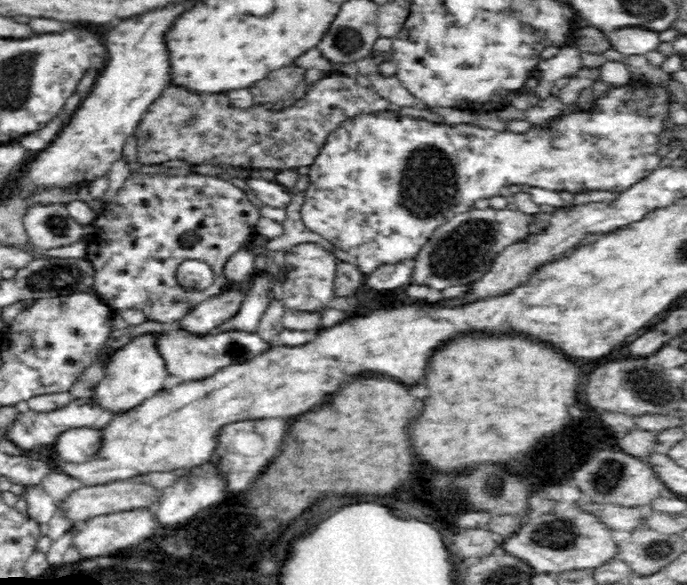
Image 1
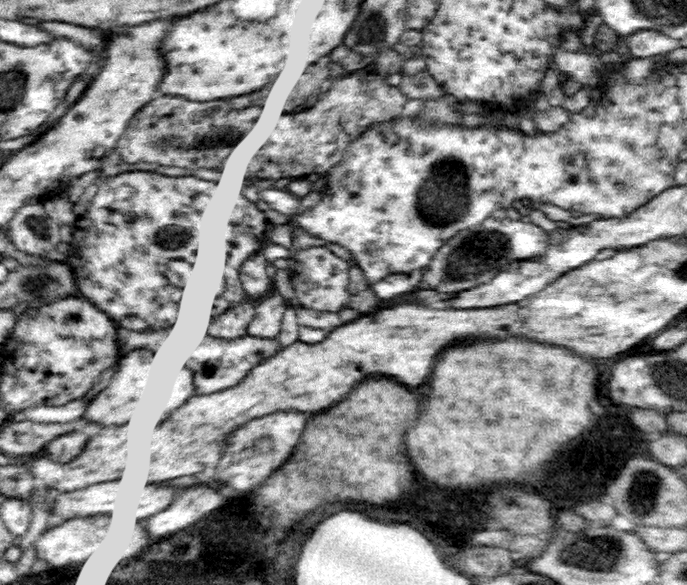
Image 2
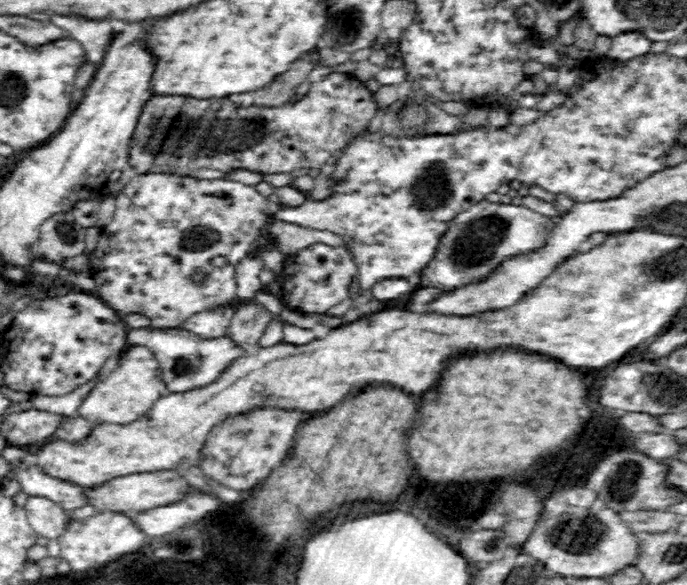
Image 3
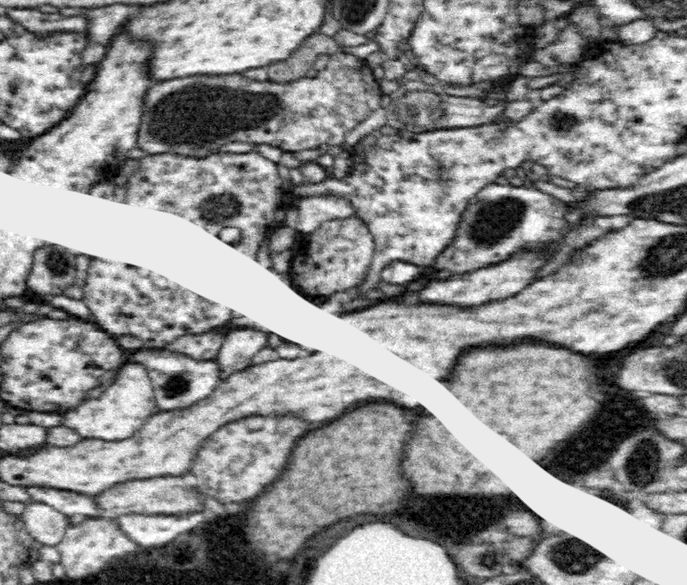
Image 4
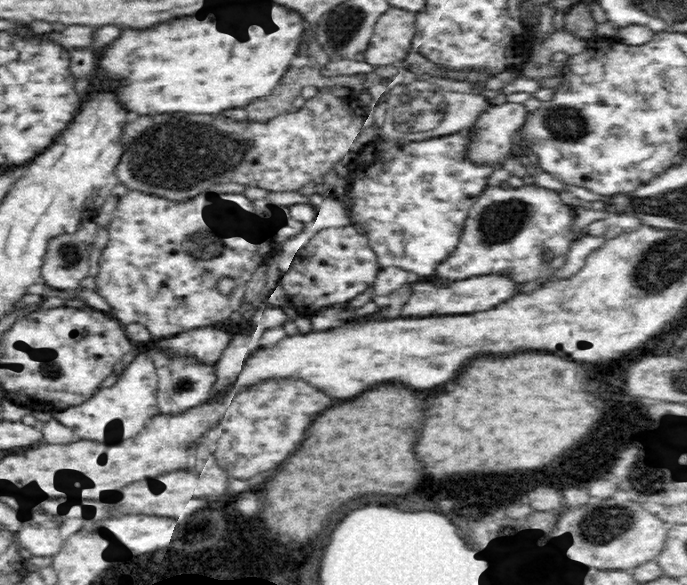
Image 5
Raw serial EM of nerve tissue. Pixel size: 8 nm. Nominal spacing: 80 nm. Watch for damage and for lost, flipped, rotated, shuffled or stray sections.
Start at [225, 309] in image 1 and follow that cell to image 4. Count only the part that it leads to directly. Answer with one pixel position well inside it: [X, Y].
[203, 347]

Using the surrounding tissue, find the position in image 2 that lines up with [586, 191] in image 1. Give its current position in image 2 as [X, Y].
[596, 210]

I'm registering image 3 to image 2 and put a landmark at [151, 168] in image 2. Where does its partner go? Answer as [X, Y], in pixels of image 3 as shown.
[169, 168]

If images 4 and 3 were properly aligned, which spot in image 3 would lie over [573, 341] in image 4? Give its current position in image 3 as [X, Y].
[564, 357]

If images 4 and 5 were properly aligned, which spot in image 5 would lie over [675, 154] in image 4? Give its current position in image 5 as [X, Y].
[674, 157]

